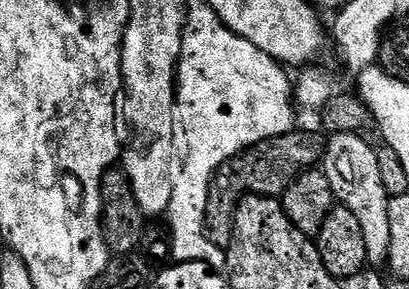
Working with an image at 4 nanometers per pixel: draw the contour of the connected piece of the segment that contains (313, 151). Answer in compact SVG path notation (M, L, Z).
M292 130L283 136L257 142L245 151L229 157L215 171L209 186L209 198L205 206L205 234L209 242L224 250L230 248L235 205L252 191L251 184L271 184L270 195L279 198L301 173L312 171L323 159L325 140L322 135L319 136L314 136L311 132Z

